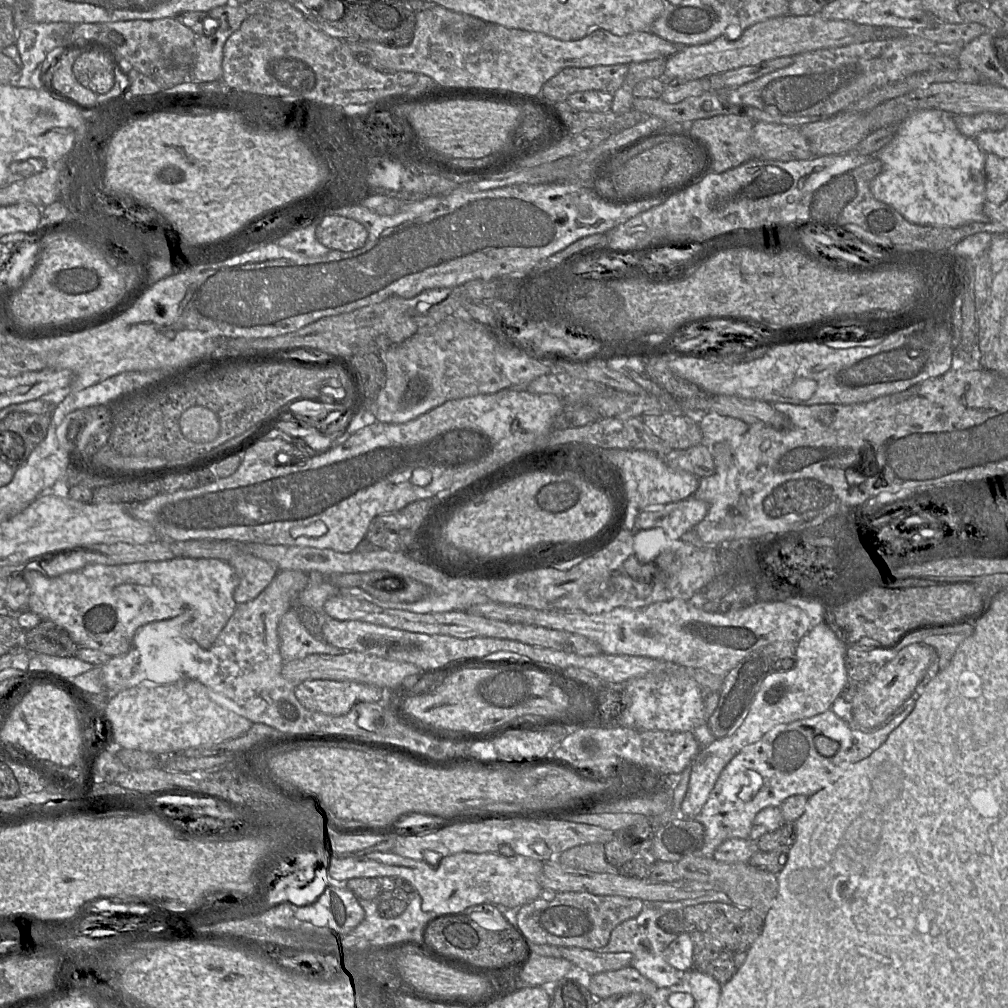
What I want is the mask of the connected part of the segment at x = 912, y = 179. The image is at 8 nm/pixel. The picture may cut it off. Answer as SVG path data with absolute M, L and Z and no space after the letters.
M939 109L913 112L897 125L894 138L874 157L880 160L882 167L870 182L873 196L897 210L908 221L918 225L943 227L985 221L986 154L974 138L959 132L954 115Z

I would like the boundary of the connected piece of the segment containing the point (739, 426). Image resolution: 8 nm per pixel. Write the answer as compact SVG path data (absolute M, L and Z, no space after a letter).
M717 412L705 413L699 425L703 443L740 441L749 429L749 425L742 420Z

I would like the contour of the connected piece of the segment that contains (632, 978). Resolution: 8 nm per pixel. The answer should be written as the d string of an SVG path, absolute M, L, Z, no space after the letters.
M573 964L565 977L578 981L590 993L594 994L593 1007L594 1003L600 998L605 999L629 993L640 993L650 1000L658 989L656 984L644 977L632 966L590 975L587 971Z

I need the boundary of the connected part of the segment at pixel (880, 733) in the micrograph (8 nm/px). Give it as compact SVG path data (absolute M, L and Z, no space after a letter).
M910 697L885 723L874 729L860 729L839 718L832 710L774 726L761 740L744 747L724 768L708 800L696 819L705 829L705 838L700 854L713 857L715 850L728 839L749 839L755 816L766 807L780 807L782 802L793 795L807 798L825 789L841 777L840 761L859 762L869 757L912 712L915 698Z

